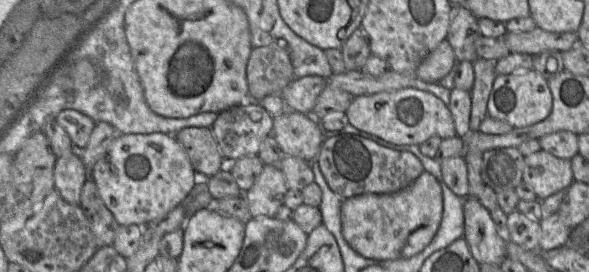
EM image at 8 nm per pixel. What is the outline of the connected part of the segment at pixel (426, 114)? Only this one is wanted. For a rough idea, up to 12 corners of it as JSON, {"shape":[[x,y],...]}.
{"shape":[[415,88],[355,96],[354,127],[396,145],[457,135],[448,106]]}

